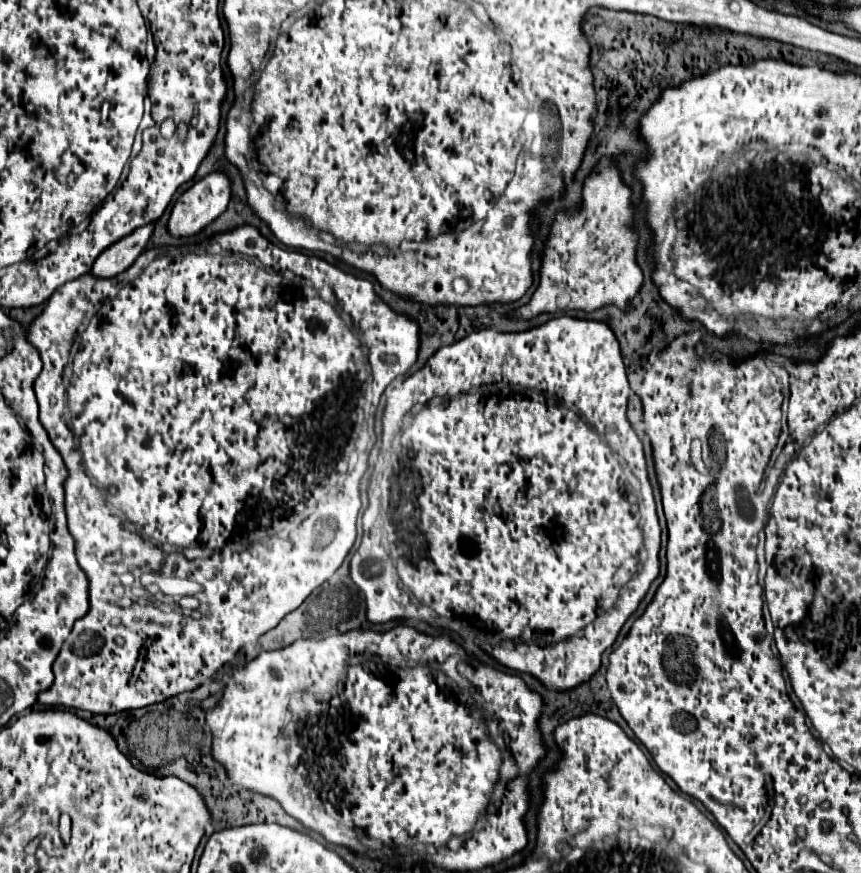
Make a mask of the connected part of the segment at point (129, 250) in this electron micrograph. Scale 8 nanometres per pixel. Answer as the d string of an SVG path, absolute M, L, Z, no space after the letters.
M154 224L142 226L142 228L134 230L130 236L118 240L110 248L106 248L96 258L90 274L96 278L112 278L112 276L120 274L122 270L130 268L130 264L142 254L146 242L152 236L152 230L154 230Z

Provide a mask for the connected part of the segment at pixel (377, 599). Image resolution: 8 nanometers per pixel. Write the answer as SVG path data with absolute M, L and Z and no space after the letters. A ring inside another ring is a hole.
M560 316L560 318L552 318L552 320L548 320L548 322L544 322L544 324L540 324L540 326L534 326L534 328L530 328L530 330L524 330L524 332L496 332L496 330L490 330L490 328L486 328L486 330L480 330L480 332L474 332L474 334L468 334L468 336L464 336L464 338L462 338L462 340L458 340L458 342L454 342L454 344L450 344L450 346L442 346L442 348L440 348L440 350L436 350L436 352L434 352L434 354L432 354L432 356L430 356L430 358L428 358L428 362L426 362L426 364L424 364L424 366L422 366L422 368L420 368L420 369L419 369L419 370L417 370L417 371L416 371L416 372L412 372L412 374L409 374L409 375L408 375L408 374L405 374L405 375L404 375L404 376L401 376L401 377L398 377L398 378L396 378L396 379L395 379L395 380L394 380L394 381L393 381L393 382L392 382L392 383L391 383L391 384L390 384L390 385L389 385L389 386L388 386L388 387L387 387L387 388L386 388L386 390L385 390L385 393L384 393L384 394L385 394L385 395L389 395L389 396L388 396L388 398L387 398L387 399L386 399L386 406L385 406L385 410L384 410L384 416L386 416L386 418L390 418L390 420L392 420L392 424L390 424L390 426L394 426L394 428L392 428L392 430L398 430L398 432L400 432L400 428L402 428L402 418L404 418L404 420L403 420L403 429L402 429L402 431L401 431L401 432L400 432L400 435L398 435L398 438L396 438L396 440L394 440L394 442L390 442L390 444L388 444L388 446L384 446L384 440L382 440L382 433L381 433L381 435L380 435L380 436L379 436L379 441L380 441L380 447L381 447L381 448L383 448L383 449L382 449L382 450L381 450L381 451L380 451L380 454L379 454L379 457L378 457L378 460L377 460L377 462L376 462L376 463L375 463L375 464L374 464L374 467L373 467L373 469L375 469L375 467L377 467L377 469L381 469L381 471L383 471L383 467L386 467L386 469L388 469L388 468L391 468L391 467L392 467L392 468L393 468L393 466L392 466L392 465L391 465L391 459L392 459L392 457L391 457L391 454L394 454L394 457L395 457L395 458L398 458L398 470L396 470L396 472L394 472L394 473L393 473L393 471L392 471L392 470L386 470L386 471L385 471L385 472L382 472L382 474L386 474L386 476L389 476L389 475L388 475L388 474L390 474L390 477L380 477L380 478L383 478L383 479L392 479L392 488L390 488L390 506L392 506L392 520L390 520L390 522L392 522L392 526L394 526L394 532L396 532L396 538L398 538L398 540L396 540L396 548L398 548L398 566L396 566L396 564L386 564L386 558L388 558L388 552L386 552L386 550L384 550L384 548L382 548L382 546L380 546L380 538L382 538L382 530L378 530L378 528L376 528L376 524L374 524L374 522L372 522L372 524L370 524L370 522L366 522L366 524L364 524L364 536L362 536L362 542L360 542L360 546L358 546L358 550L356 550L356 552L354 552L354 556L352 556L352 560L350 560L350 580L352 580L352 582L354 582L354 584L356 584L356 588L358 588L358 590L360 590L360 592L362 592L362 594L364 594L364 600L366 600L366 620L368 620L368 622L372 622L372 624L386 624L386 622L392 622L392 620L418 620L418 622L428 622L428 624L438 624L438 620L436 620L436 616L438 616L438 618L444 618L444 620L446 620L446 622L444 622L444 624L456 624L456 622L460 622L460 620L462 620L462 622L470 622L470 624L472 624L472 626L474 626L474 628L476 628L476 630L480 630L480 632L488 632L488 634L492 634L492 636L494 636L494 638L496 638L496 640L500 640L500 642L506 642L506 640L512 640L512 638L516 638L516 640L520 640L520 642L518 642L518 644L516 644L516 646L490 646L490 648L488 648L488 650L484 650L484 652L486 652L486 654L490 654L490 656L492 656L492 658L494 658L494 660L496 660L496 662L498 662L498 664L502 664L502 666L506 666L506 668L510 668L510 670L516 670L516 672L524 672L524 674L530 674L530 676L534 676L534 678L536 678L536 680L540 680L540 682L542 682L542 684L544 684L544 686L546 686L546 688L548 688L548 690L554 690L554 692L566 692L566 690L572 690L572 688L576 688L576 686L580 686L580 684L584 684L584 682L588 682L588 680L590 680L590 678L592 678L592 676L594 676L594 674L596 674L596 672L598 672L598 668L600 668L600 664L602 664L602 652L604 652L604 650L606 650L606 648L610 648L610 646L612 646L612 644L614 644L614 640L616 640L616 638L618 638L618 632L620 632L620 628L622 628L622 626L624 626L624 622L626 622L626 620L628 620L628 618L630 618L630 614L632 614L632 612L634 612L634 610L636 610L636 606L638 606L638 604L640 604L640 600L642 600L642 598L644 598L644 594L646 594L646 592L648 592L648 588L650 588L650 584L652 584L652 580L654 580L654 578L656 578L656 576L658 576L658 570L660 570L660 560L658 560L658 552L660 552L660 526L658 526L658 516L656 516L656 504L654 504L654 496L652 496L652 486L650 486L650 482L648 482L648 470L646 470L646 458L644 458L644 448L642 448L642 442L640 442L640 438L638 438L638 434L636 434L636 432L634 432L634 428L632 428L632 426L630 426L630 422L628 422L628 418L626 418L626 406L628 406L628 392L630 392L630 386L628 386L628 378L626 378L626 368L624 368L624 362L622 362L622 354L620 354L620 346L618 346L618 340L616 340L616 336L614 336L614 332L612 332L612 330L610 330L610 326L608 326L608 324L606 324L606 322L598 322L598 320L582 320L582 318L572 318L572 316ZM440 402L442 402L442 412L440 412L440 410L436 410L436 404L440 404ZM421 406L422 406L422 414L418 414L418 418L413 418L413 417L414 417L414 415L415 415L415 414L416 414L416 411L417 411L417 410L418 410L418 409L419 409L419 408L420 408L420 407L421 407ZM630 474L632 474L632 476L634 476L634 478L636 478L636 480L638 480L638 482L640 482L640 496L642 496L642 498L644 498L644 500L642 500L642 506L640 506L640 500L638 500L638 498L636 498L636 496L634 496L634 494L632 494L632 488L630 488L630 484L628 484L628 482L626 482L626 478L628 478L628 476L630 476ZM642 518L644 518L644 526L642 526L642 528L640 528L640 524L638 524L638 522L640 522L640 520L642 520ZM642 546L644 546L644 550L646 550L646 552L648 552L648 558L646 558L646 562L644 562L644 564L642 564L642 566L640 566L640 548L642 548Z

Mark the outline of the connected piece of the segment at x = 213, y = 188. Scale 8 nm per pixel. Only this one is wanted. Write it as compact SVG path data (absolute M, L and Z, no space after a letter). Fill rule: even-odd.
M212 172L188 188L174 204L168 232L174 238L188 238L202 232L216 220L230 202L230 180L226 174Z

